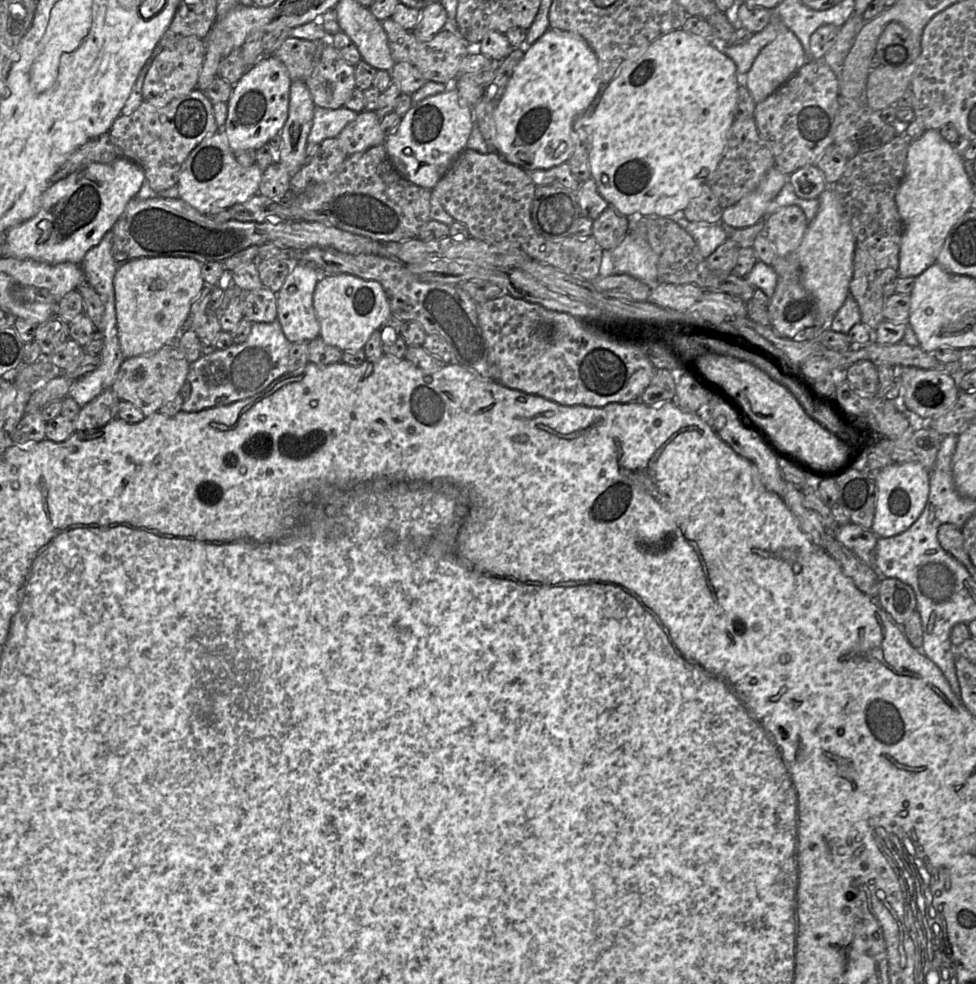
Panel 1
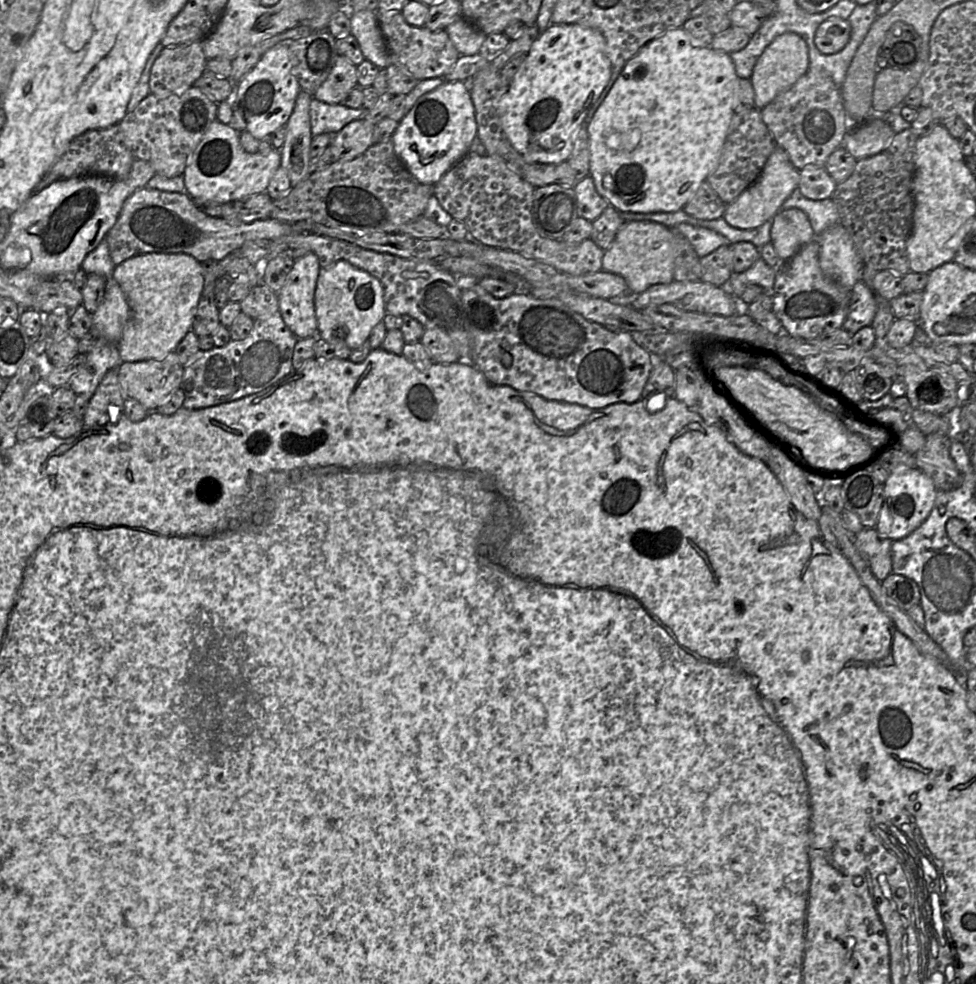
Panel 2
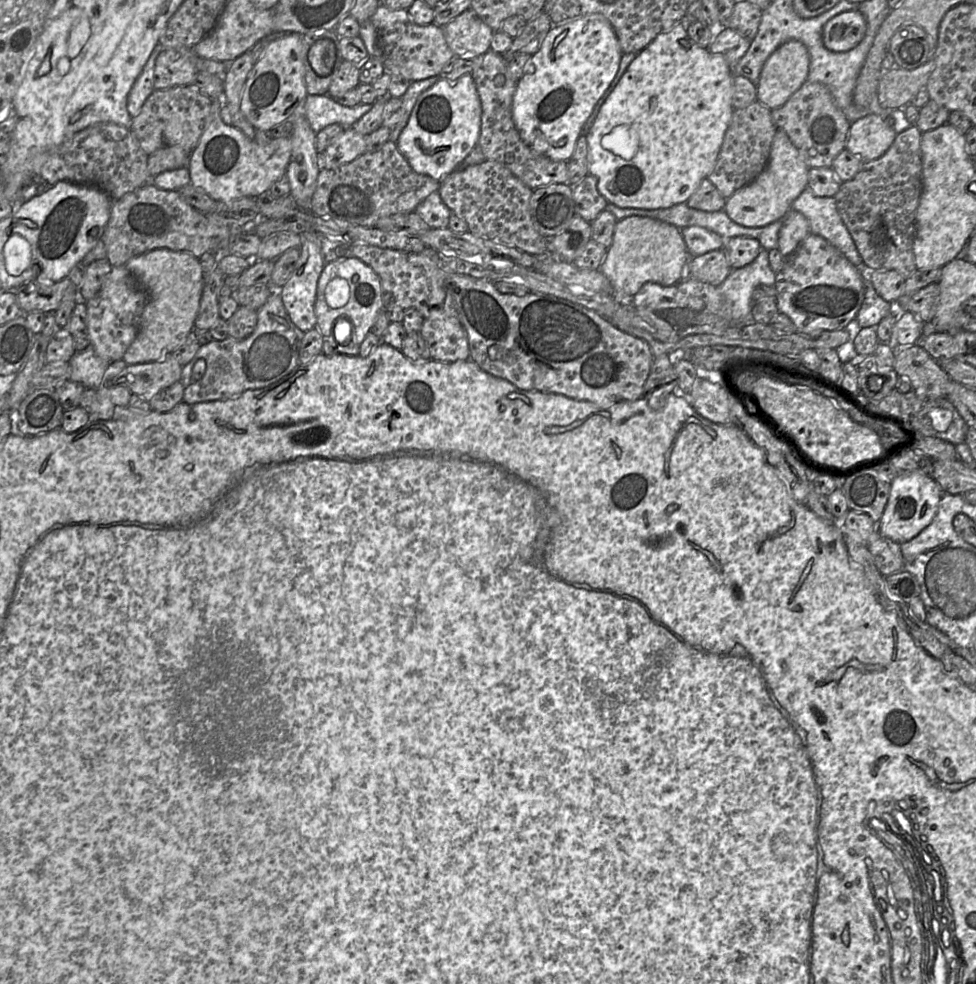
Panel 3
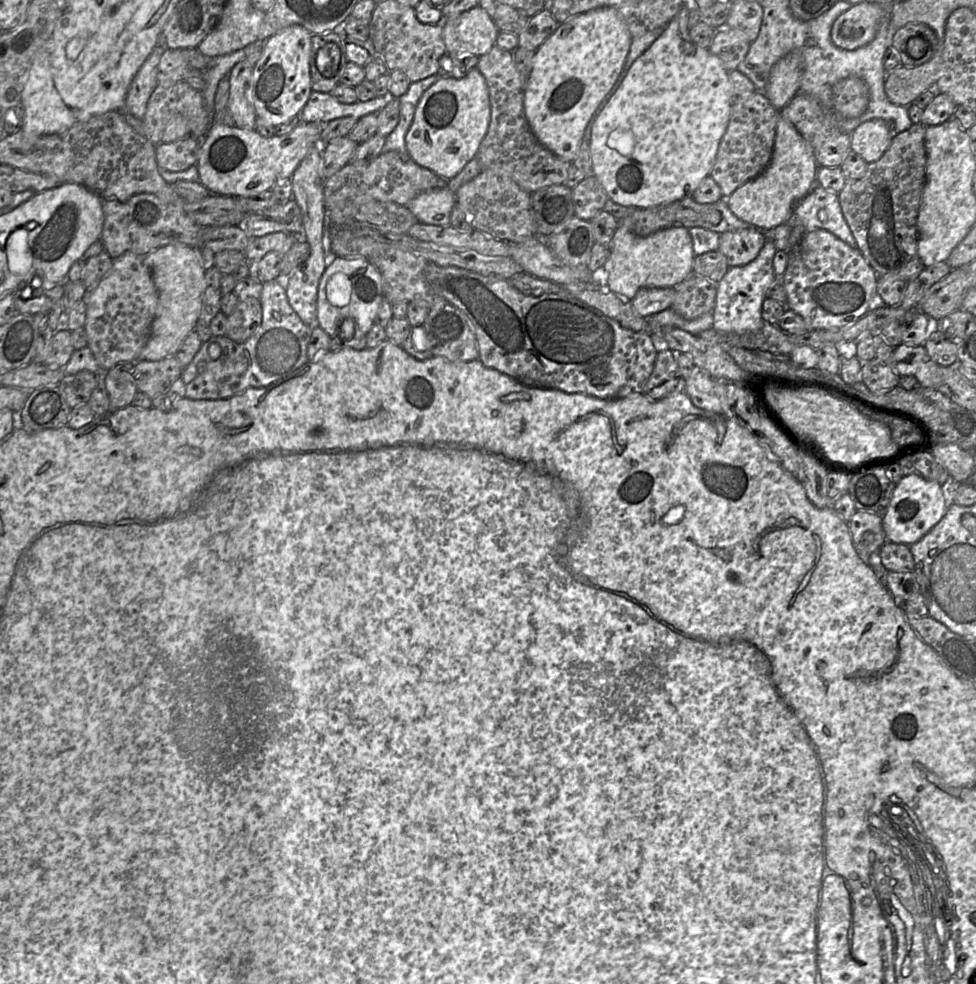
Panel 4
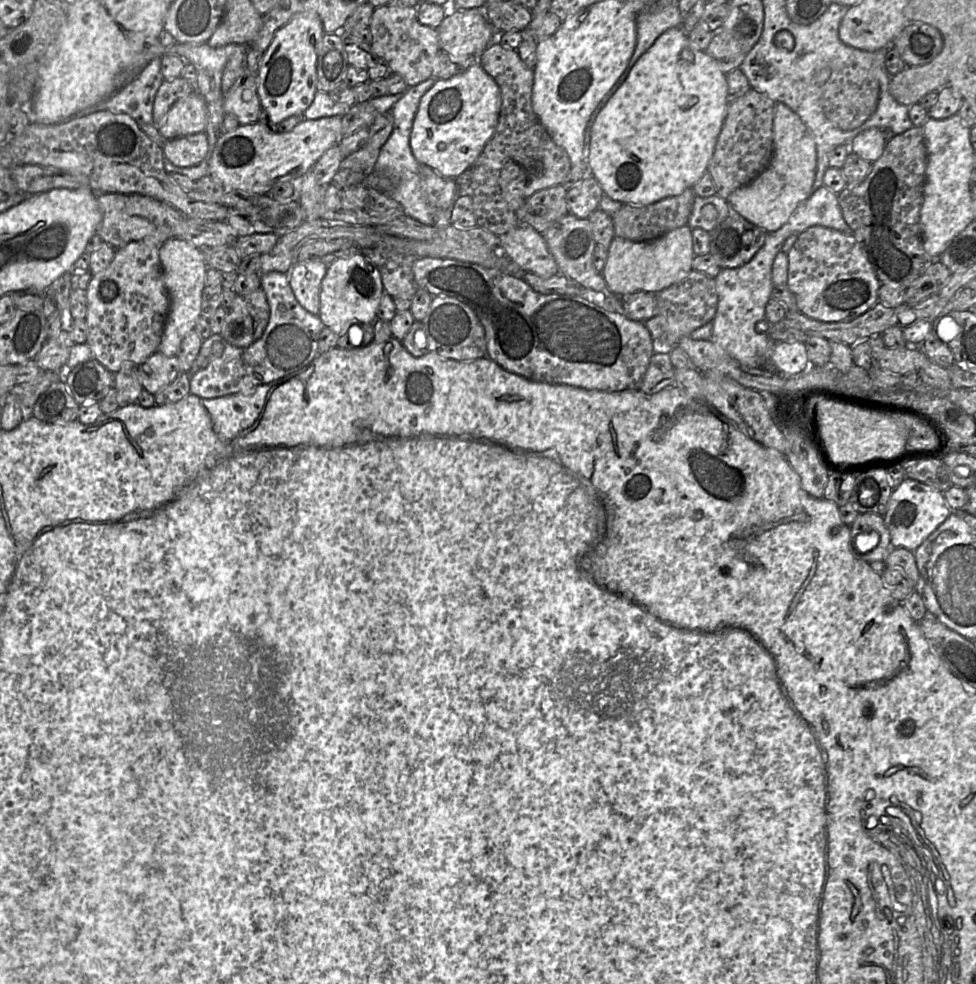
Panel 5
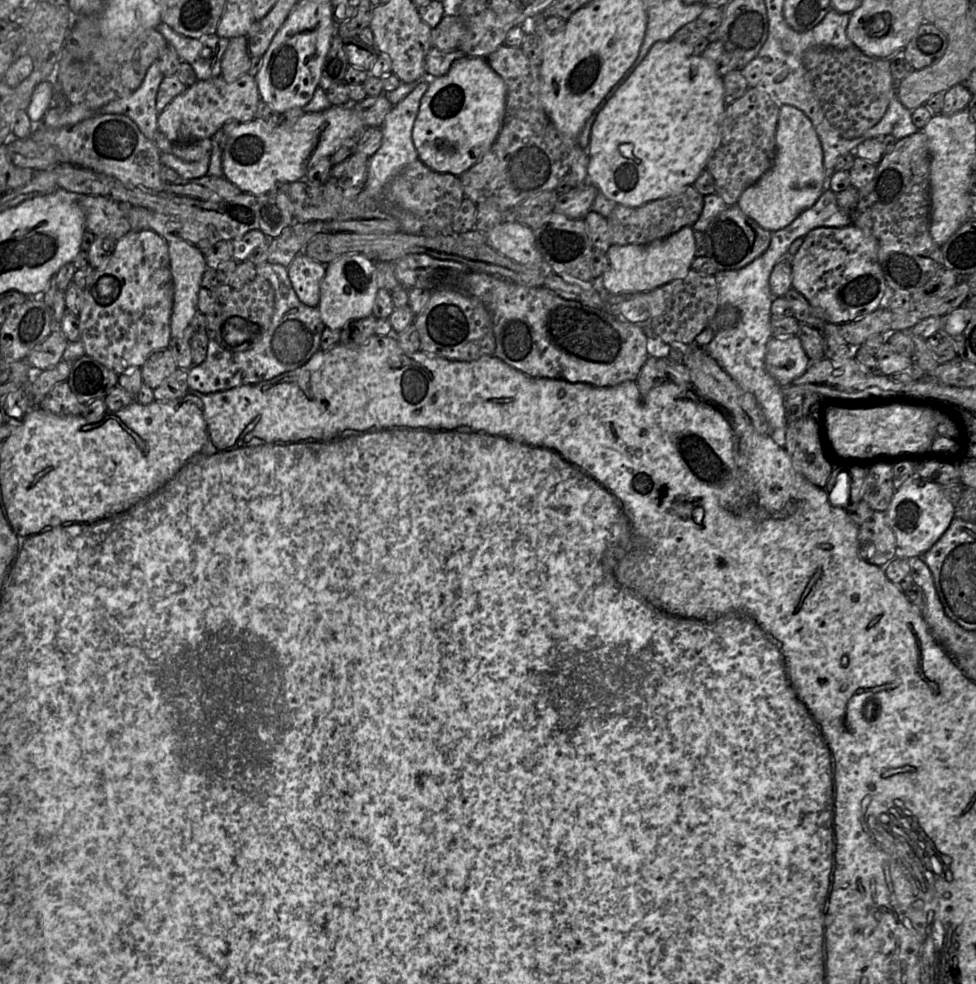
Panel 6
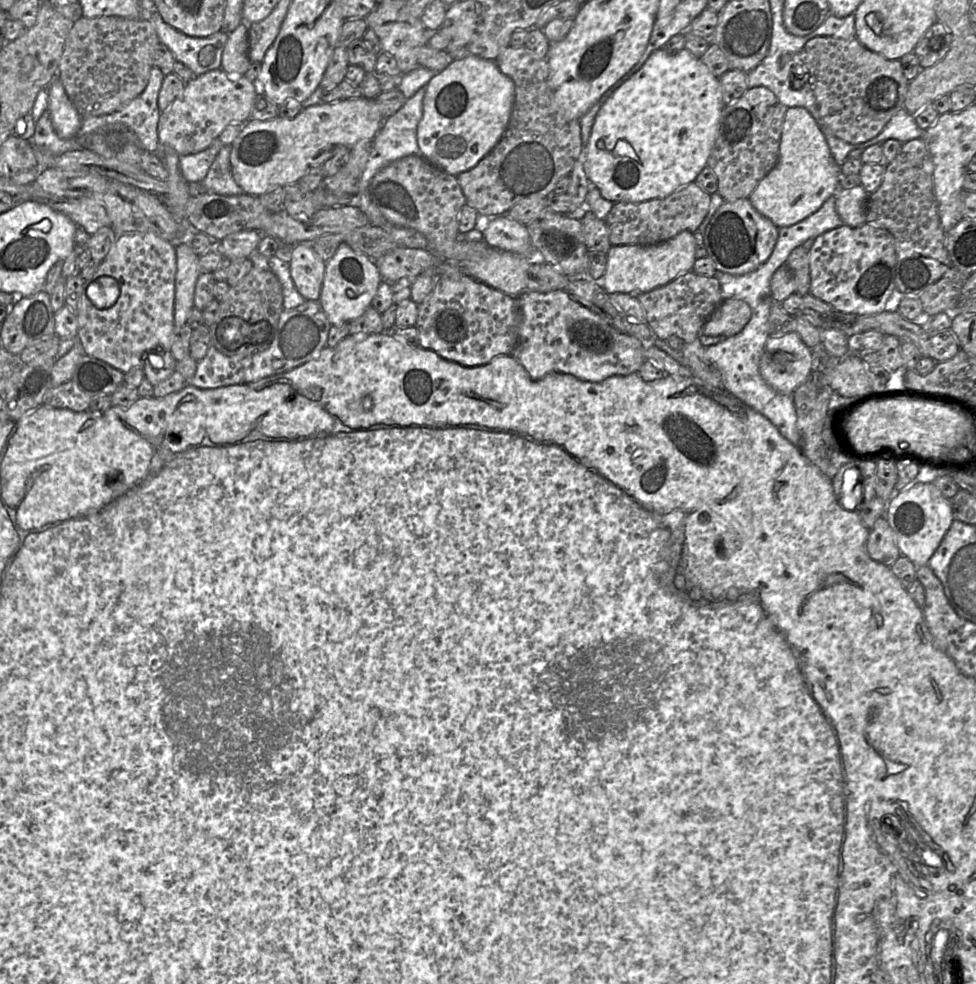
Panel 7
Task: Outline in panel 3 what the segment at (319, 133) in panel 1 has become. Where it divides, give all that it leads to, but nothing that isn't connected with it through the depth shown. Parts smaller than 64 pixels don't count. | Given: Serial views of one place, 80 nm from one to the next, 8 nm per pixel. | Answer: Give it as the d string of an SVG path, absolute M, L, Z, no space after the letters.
M308 95L305 99L305 116L315 133L331 124L351 127L371 108L371 104L362 103L345 107L329 95Z

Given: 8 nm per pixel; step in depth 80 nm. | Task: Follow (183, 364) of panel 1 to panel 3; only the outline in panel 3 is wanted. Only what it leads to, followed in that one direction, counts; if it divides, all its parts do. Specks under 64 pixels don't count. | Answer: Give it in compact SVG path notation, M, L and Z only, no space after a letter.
M173 355L159 361L128 365L123 371L123 383L132 394L149 402L180 381L182 367Z

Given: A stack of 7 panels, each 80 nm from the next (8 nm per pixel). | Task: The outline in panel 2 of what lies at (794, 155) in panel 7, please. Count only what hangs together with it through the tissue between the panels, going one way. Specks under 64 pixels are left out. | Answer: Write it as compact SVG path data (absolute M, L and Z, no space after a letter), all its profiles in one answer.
M776 146L757 180L733 202L726 205L722 217L728 224L740 229L756 228L762 225L782 209L783 202L798 188L799 172L800 170L791 163L787 152Z

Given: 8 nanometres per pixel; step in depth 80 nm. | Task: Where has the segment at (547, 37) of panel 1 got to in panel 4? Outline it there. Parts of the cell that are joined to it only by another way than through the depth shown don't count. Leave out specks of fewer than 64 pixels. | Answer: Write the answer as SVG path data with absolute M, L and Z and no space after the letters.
M602 7L575 15L561 23L536 51L524 92L524 111L538 141L557 156L573 161L585 129L601 101L612 89L629 53L632 37L616 9Z

